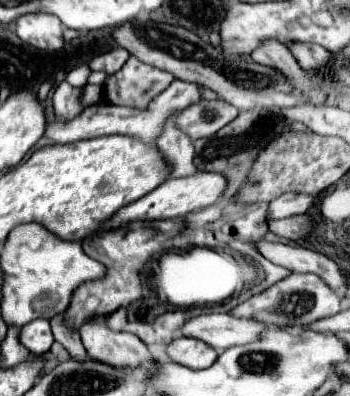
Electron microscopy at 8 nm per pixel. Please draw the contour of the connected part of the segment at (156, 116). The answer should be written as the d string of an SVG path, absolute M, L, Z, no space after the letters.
M175 79L163 93L159 93L153 99L153 103L149 103L149 107L145 111L129 109L129 107L113 107L113 105L93 105L93 107L83 109L81 115L77 115L71 121L47 123L45 137L51 139L53 143L73 143L79 139L93 139L93 137L103 137L103 135L131 135L131 137L137 137L145 143L153 143L157 139L157 133L163 127L161 123L165 123L165 119L171 117L173 113L181 113L187 105L195 103L197 99L201 99L199 85Z

